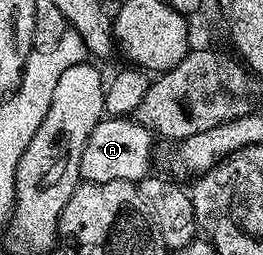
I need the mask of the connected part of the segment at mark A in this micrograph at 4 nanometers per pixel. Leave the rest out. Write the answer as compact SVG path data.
M107 116L92 127L84 155L80 163L80 178L86 183L108 183L109 181L139 182L151 176L150 160L154 157L154 141L151 130L136 119Z

